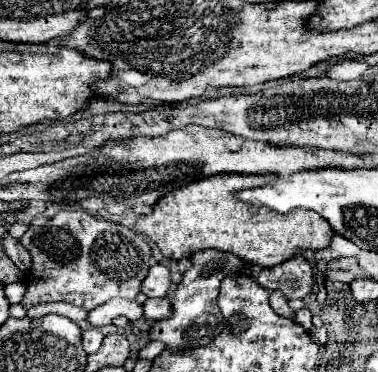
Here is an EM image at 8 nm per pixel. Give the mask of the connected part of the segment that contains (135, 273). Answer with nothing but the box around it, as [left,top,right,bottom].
[20,210,150,310]

